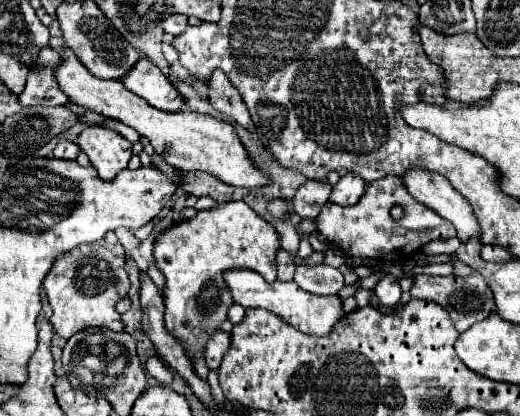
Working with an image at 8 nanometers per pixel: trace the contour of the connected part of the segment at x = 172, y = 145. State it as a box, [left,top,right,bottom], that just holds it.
[55,55,267,187]

